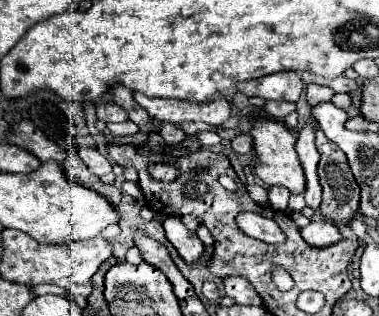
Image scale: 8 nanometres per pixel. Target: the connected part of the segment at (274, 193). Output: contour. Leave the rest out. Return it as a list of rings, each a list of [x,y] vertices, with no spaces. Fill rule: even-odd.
[[[272,187],[270,193],[268,193],[268,199],[270,199],[270,207],[276,209],[276,211],[286,211],[288,209],[288,199],[290,199],[290,193],[282,187]]]

